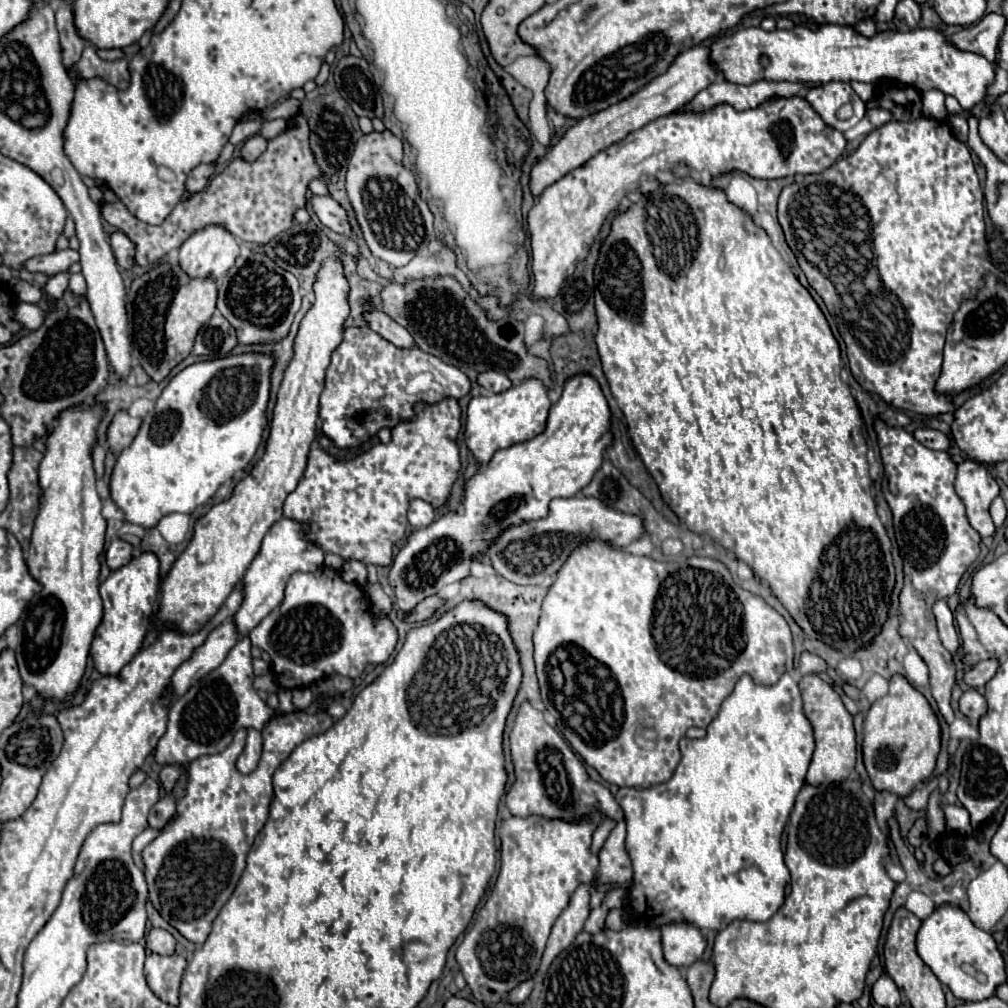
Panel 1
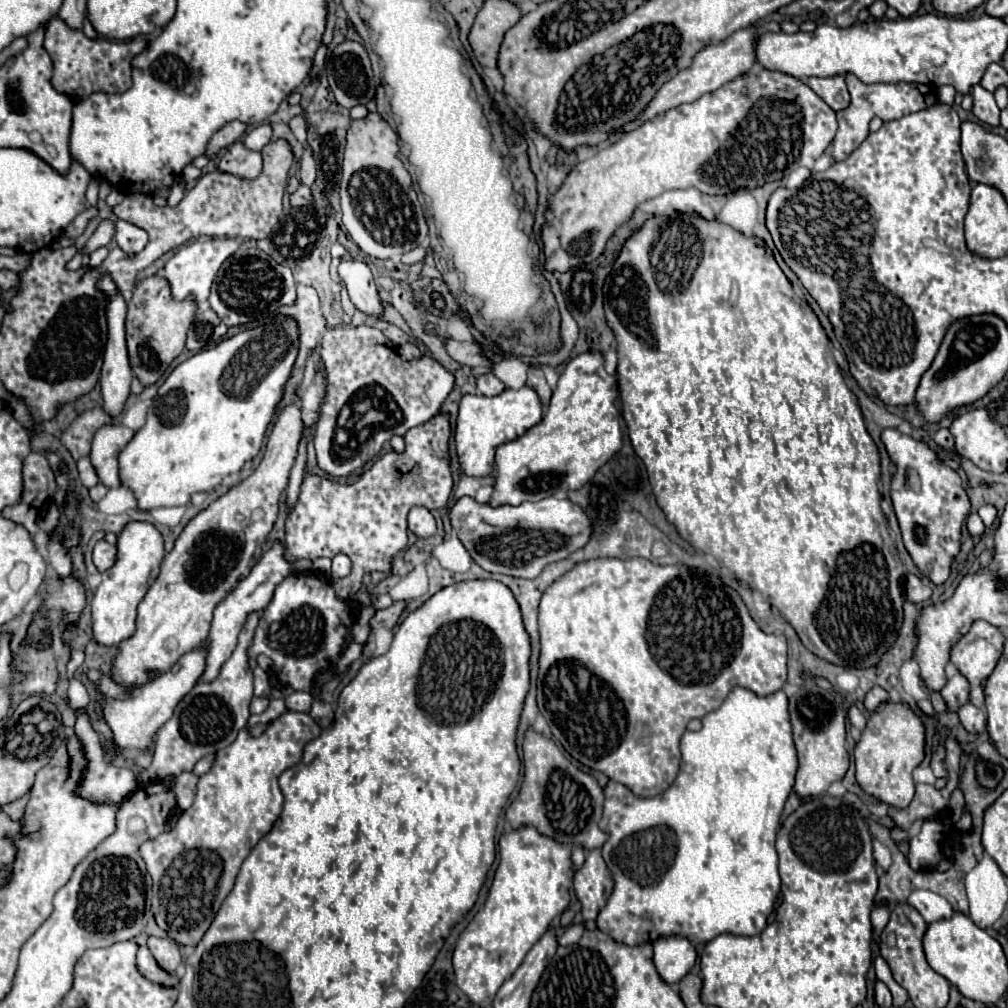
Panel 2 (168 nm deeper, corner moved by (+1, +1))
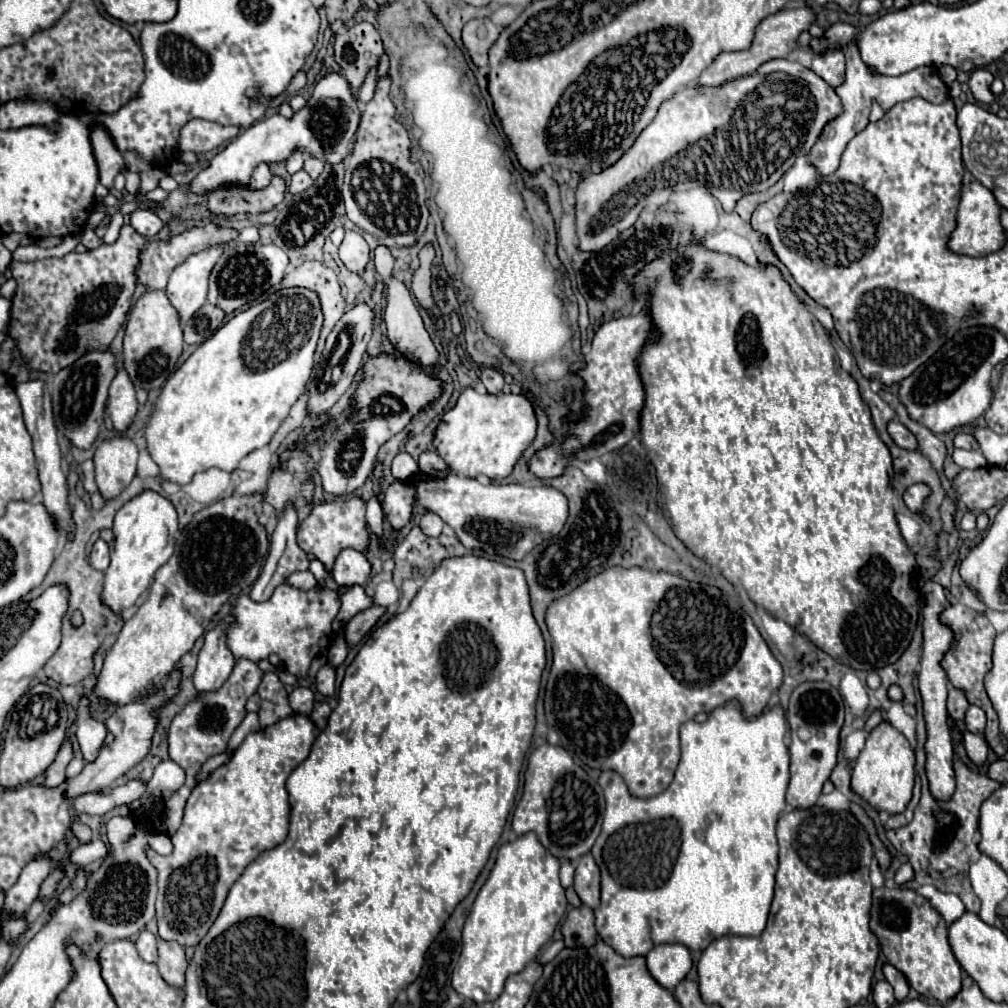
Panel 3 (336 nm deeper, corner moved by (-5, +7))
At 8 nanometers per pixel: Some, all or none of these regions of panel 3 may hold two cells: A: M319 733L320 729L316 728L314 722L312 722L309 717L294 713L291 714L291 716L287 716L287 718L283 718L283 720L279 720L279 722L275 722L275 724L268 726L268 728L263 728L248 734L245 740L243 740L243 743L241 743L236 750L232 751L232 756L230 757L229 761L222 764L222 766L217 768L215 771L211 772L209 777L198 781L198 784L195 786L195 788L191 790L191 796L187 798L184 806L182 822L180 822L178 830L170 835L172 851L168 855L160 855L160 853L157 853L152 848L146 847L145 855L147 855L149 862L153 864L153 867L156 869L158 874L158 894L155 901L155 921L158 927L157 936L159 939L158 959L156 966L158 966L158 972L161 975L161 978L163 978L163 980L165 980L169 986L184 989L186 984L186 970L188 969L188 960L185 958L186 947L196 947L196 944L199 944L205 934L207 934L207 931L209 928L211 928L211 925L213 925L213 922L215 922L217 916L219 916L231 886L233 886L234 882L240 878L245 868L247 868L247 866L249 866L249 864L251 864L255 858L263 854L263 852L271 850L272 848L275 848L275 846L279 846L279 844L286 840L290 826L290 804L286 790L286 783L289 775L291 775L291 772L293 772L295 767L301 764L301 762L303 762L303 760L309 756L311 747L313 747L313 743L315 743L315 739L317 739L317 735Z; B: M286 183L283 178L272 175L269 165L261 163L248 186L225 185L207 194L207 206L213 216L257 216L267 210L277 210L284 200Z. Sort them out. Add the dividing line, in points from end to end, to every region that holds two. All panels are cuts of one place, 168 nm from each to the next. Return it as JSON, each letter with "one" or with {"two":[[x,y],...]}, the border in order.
{"A":{"two":[[159,938],[173,940],[185,947]]},"B":{"two":[[272,175],[271,179],[262,189],[252,189],[247,186]]}}

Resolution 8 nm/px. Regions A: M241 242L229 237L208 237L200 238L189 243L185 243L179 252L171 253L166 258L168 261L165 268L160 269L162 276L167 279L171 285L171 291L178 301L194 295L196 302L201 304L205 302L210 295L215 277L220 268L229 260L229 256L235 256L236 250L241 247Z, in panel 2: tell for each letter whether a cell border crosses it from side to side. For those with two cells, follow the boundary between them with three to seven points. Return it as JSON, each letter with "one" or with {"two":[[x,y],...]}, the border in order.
{"A":"one"}

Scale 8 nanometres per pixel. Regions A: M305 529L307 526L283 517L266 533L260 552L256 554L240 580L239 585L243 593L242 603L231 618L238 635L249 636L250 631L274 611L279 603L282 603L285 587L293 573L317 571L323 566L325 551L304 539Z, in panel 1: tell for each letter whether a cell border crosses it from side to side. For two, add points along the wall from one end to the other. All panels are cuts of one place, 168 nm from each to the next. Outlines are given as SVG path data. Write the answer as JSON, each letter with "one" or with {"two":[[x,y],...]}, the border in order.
{"A":"one"}

